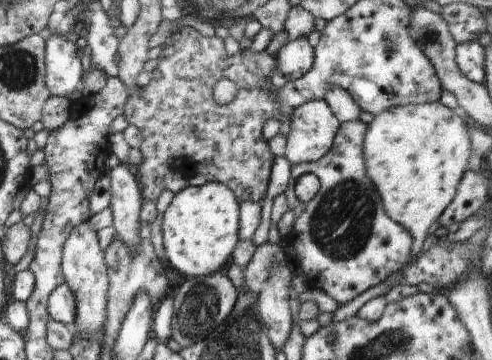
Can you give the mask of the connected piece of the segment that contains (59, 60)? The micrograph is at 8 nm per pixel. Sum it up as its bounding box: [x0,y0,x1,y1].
[44,35,85,98]

